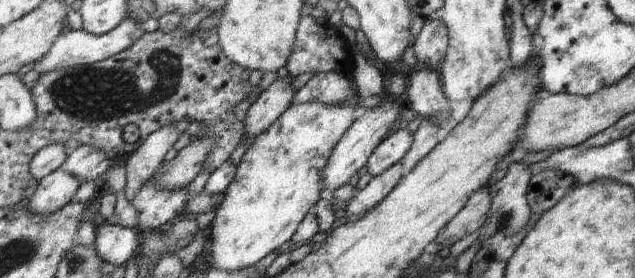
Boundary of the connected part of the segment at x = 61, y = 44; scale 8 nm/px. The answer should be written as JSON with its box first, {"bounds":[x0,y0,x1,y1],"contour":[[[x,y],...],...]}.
{"bounds":[35,17,145,75],"contour":[[[127,17],[121,22],[121,25],[103,35],[93,35],[84,29],[71,30],[67,28],[56,39],[52,50],[35,65],[35,69],[40,75],[43,75],[61,68],[81,67],[112,58],[114,55],[127,51],[138,39],[143,37],[145,32],[139,28],[138,24],[133,18]]]}

